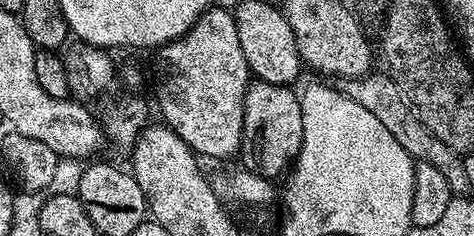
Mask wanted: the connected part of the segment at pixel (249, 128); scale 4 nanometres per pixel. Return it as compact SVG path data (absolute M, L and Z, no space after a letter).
M253 80L244 96L242 139L238 161L254 175L283 178L291 170L302 147L302 107L295 88Z

